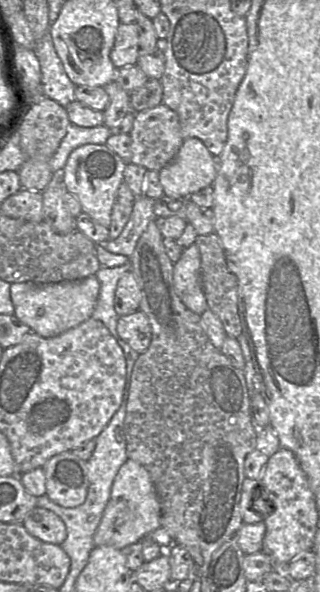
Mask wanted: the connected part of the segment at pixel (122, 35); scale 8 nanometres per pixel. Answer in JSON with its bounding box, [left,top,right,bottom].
[110,23,140,68]

